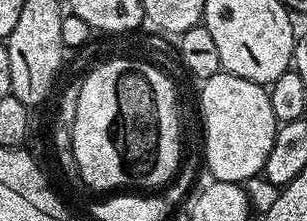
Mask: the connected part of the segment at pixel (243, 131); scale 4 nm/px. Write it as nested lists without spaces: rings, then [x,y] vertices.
[[[220,71],[202,82],[203,94],[199,105],[203,108],[203,125],[207,128],[207,169],[216,181],[247,183],[250,177],[260,176],[269,151],[275,142],[277,122],[273,115],[270,92],[255,81],[234,77],[232,73]]]

